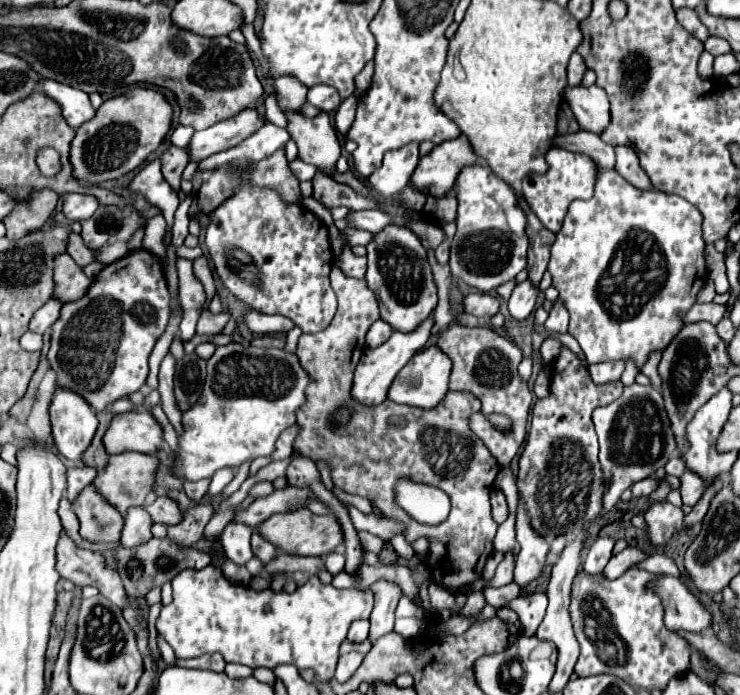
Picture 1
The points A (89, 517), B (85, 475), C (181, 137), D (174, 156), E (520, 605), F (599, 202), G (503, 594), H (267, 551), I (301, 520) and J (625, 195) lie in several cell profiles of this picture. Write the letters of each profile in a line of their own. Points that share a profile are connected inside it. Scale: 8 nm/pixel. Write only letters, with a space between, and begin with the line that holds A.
A
B
C
D
E
F J
G
H
I

